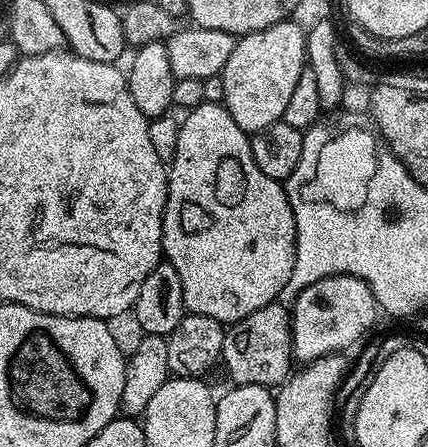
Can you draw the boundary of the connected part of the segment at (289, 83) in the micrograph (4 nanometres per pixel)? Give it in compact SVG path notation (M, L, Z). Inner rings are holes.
M294 20L279 21L262 31L245 33L235 42L230 59L222 72L224 78L224 100L225 109L230 111L234 123L242 127L244 132L251 135L270 127L275 121L281 120L286 111L286 102L290 100L290 94L306 67L305 58L305 30Z

